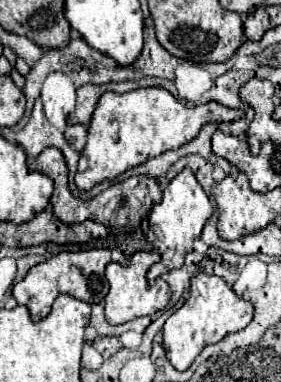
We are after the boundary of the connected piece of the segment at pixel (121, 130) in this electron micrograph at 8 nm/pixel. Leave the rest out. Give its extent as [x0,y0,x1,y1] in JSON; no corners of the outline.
[74,87,244,191]

